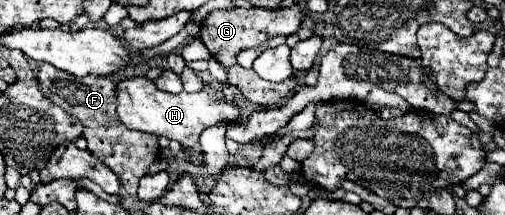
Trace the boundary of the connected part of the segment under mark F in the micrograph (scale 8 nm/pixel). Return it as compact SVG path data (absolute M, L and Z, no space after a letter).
M42 63L38 67L38 85L46 99L62 107L64 111L78 117L84 125L84 137L88 141L88 151L104 161L118 177L128 195L136 195L140 177L146 175L148 167L158 159L158 139L154 135L146 135L140 131L128 129L116 115L116 83L112 79L98 79L98 75L74 77L66 71L52 67L50 63Z

